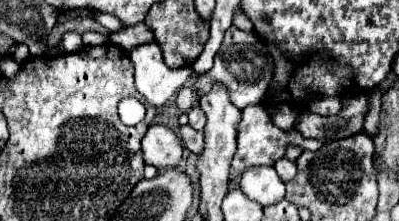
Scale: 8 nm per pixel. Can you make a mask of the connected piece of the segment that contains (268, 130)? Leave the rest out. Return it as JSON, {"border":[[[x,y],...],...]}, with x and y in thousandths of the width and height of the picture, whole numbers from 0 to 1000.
{"border":[[[627,475],[627,484],[607,493],[607,538],[602,538],[602,557],[596,557],[596,611],[591,611],[596,674],[591,674],[586,719],[581,719],[581,747],[576,747],[576,819],[596,819],[602,792],[612,783],[612,765],[627,765],[627,756],[642,756],[642,747],[687,747],[697,719],[712,710],[717,656],[732,647],[732,638],[757,679],[777,683],[794,683],[815,643],[752,620],[747,593],[727,593],[727,602],[702,593],[702,584],[682,557],[677,520],[672,520],[652,475]]]}

